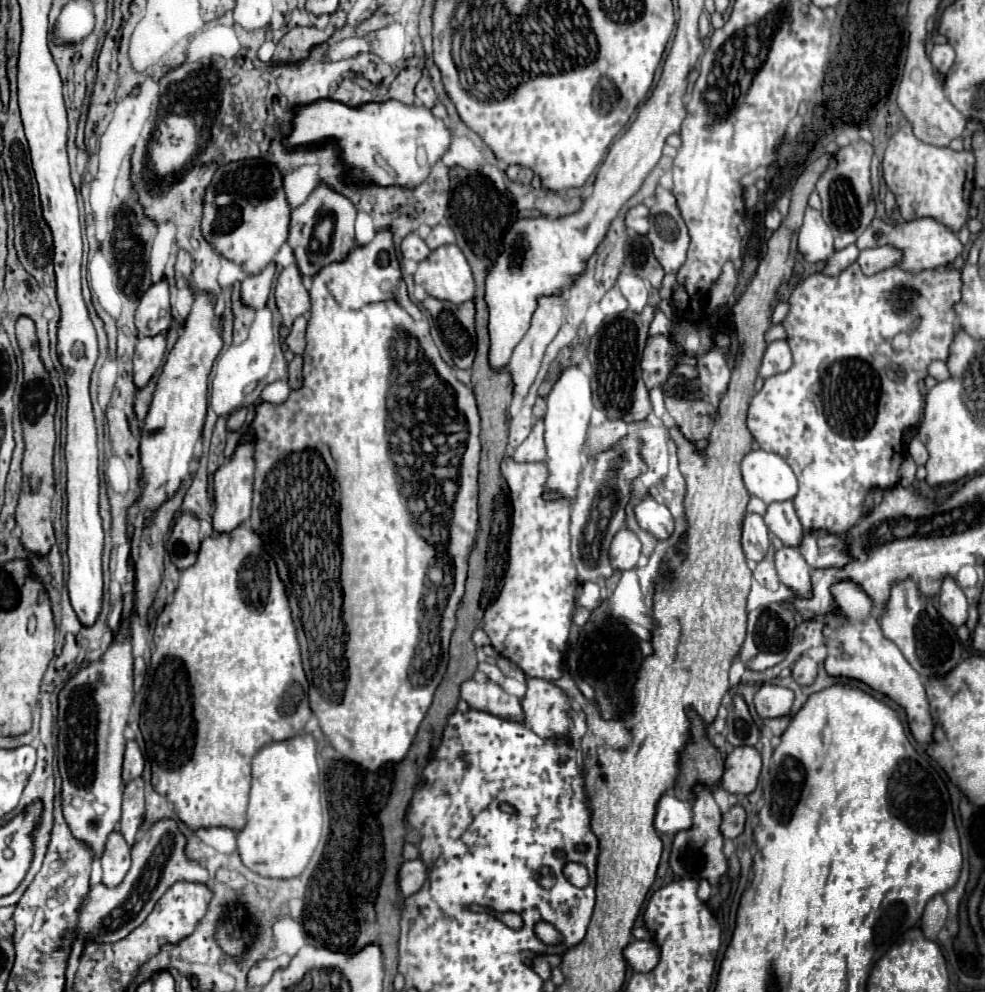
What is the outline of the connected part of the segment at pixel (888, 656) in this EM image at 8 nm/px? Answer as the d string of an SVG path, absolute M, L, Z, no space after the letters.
M841 581L841 583L833 585L831 591L837 601L837 607L845 619L837 631L831 631L829 627L825 627L825 643L829 647L829 655L825 659L827 673L863 681L871 689L881 691L887 697L891 697L895 703L903 705L907 711L911 733L917 739L917 743L931 745L935 725L931 719L925 685L921 683L921 677L917 675L917 671L907 663L907 659L903 657L899 647L893 641L883 637L873 601L853 581Z

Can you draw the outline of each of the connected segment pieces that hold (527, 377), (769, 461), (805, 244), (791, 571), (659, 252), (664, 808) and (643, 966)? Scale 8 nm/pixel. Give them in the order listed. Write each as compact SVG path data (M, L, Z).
M541 297L541 301L537 301L537 309L533 311L533 321L529 325L529 333L525 333L525 337L519 341L519 345L513 349L513 357L509 361L509 371L513 375L513 383L515 383L515 391L519 395L527 395L527 389L531 387L531 383L535 381L535 375L539 371L545 347L553 341L553 337L557 335L561 323L563 323L563 307L565 307L565 299L561 297Z
M763 449L749 451L741 463L741 471L747 491L767 505L797 495L797 477L777 453Z
M807 207L805 221L799 231L799 251L805 261L819 263L833 255L833 233L821 217L821 211Z
M781 545L781 549L775 551L775 569L779 573L779 581L797 597L811 597L811 567L801 557L799 549Z
M659 185L655 197L657 201L651 207L651 229L647 237L657 261L663 265L665 273L671 273L683 265L691 239L673 193Z
M667 791L657 805L655 829L665 835L677 835L679 831L689 829L689 825L693 825L689 805L677 799L673 791Z
M631 941L625 947L623 955L625 955L627 963L635 971L641 971L641 973L647 973L647 971L655 969L657 961L659 961L659 949L653 941Z

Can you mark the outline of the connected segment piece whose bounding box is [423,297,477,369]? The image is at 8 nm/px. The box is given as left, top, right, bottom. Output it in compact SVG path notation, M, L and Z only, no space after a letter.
M427 297L423 307L431 313L437 323L441 337L455 361L461 369L471 369L475 359L475 301L465 301L461 305L453 305L449 301L441 301L435 297Z

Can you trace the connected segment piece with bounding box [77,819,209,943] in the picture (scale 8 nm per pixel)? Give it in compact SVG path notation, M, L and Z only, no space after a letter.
M159 819L155 821L149 831L133 845L131 849L131 869L125 875L125 879L117 887L105 887L105 885L93 885L87 899L83 901L79 909L79 925L77 933L85 935L85 941L97 941L97 943L115 943L123 937L127 937L135 927L139 927L145 917L153 911L155 903L161 899L161 895L177 881L195 881L195 883L207 883L209 875L207 871L191 861L185 855L187 839L179 829L179 823L175 819Z

